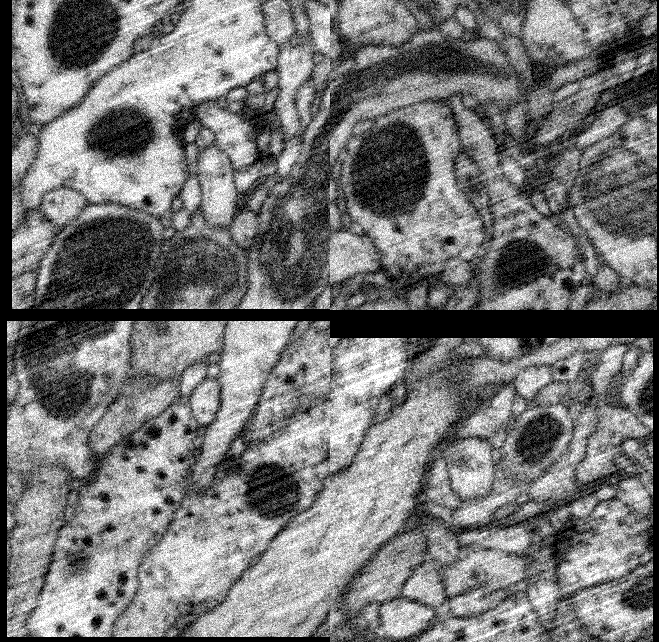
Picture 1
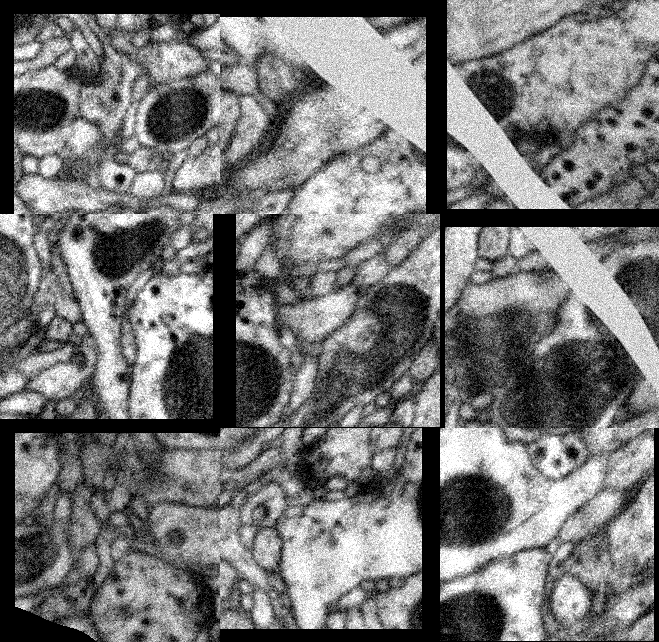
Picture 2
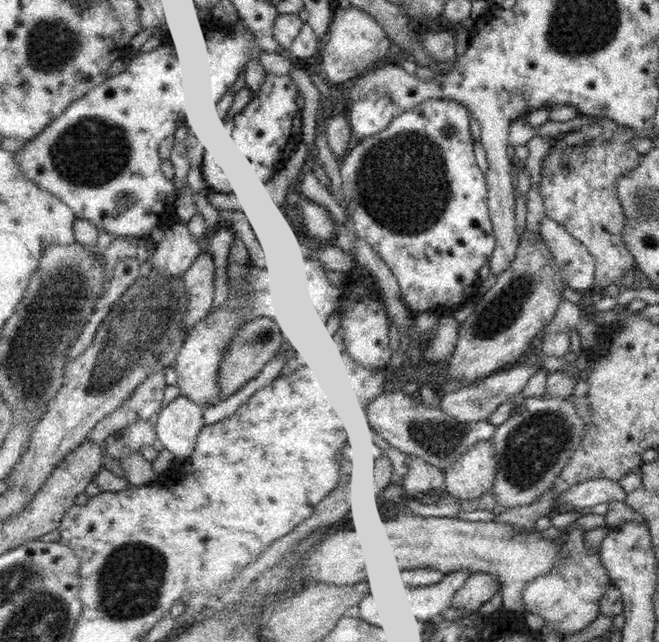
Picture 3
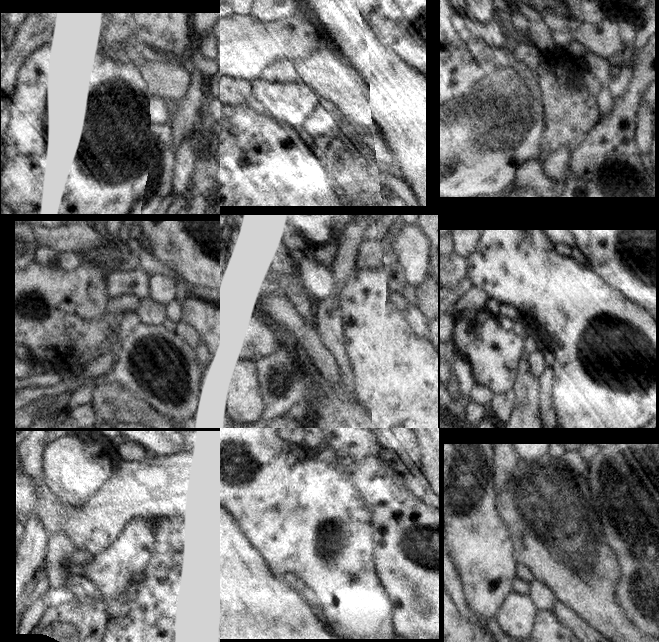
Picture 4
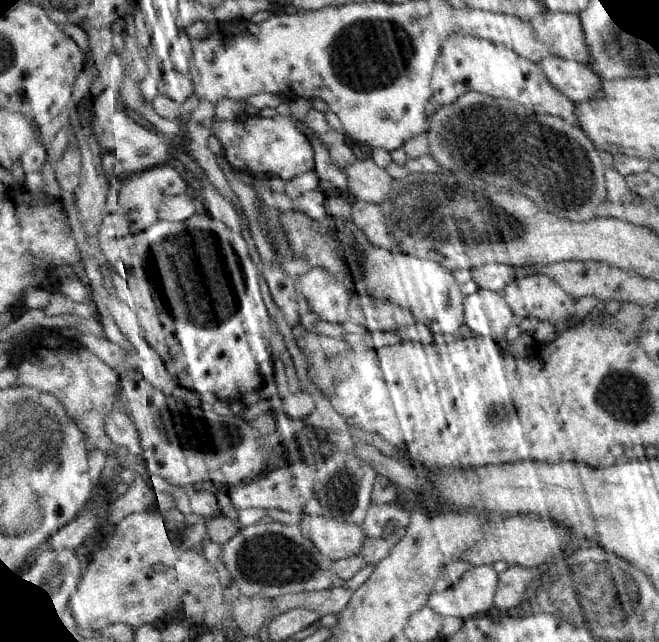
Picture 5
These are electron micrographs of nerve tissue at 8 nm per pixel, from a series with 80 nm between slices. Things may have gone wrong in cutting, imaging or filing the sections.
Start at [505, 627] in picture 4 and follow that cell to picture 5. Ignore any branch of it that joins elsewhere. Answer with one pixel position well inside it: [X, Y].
[485, 314]

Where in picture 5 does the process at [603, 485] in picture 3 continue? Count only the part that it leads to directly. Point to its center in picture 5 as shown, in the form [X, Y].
[285, 625]

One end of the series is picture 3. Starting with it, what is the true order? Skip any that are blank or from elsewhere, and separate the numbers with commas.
3, 5, 4, 2, 1

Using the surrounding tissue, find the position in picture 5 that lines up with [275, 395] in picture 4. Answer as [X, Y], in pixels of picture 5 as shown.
[348, 512]

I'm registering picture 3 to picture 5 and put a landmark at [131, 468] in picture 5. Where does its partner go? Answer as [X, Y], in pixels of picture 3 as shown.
[605, 295]

